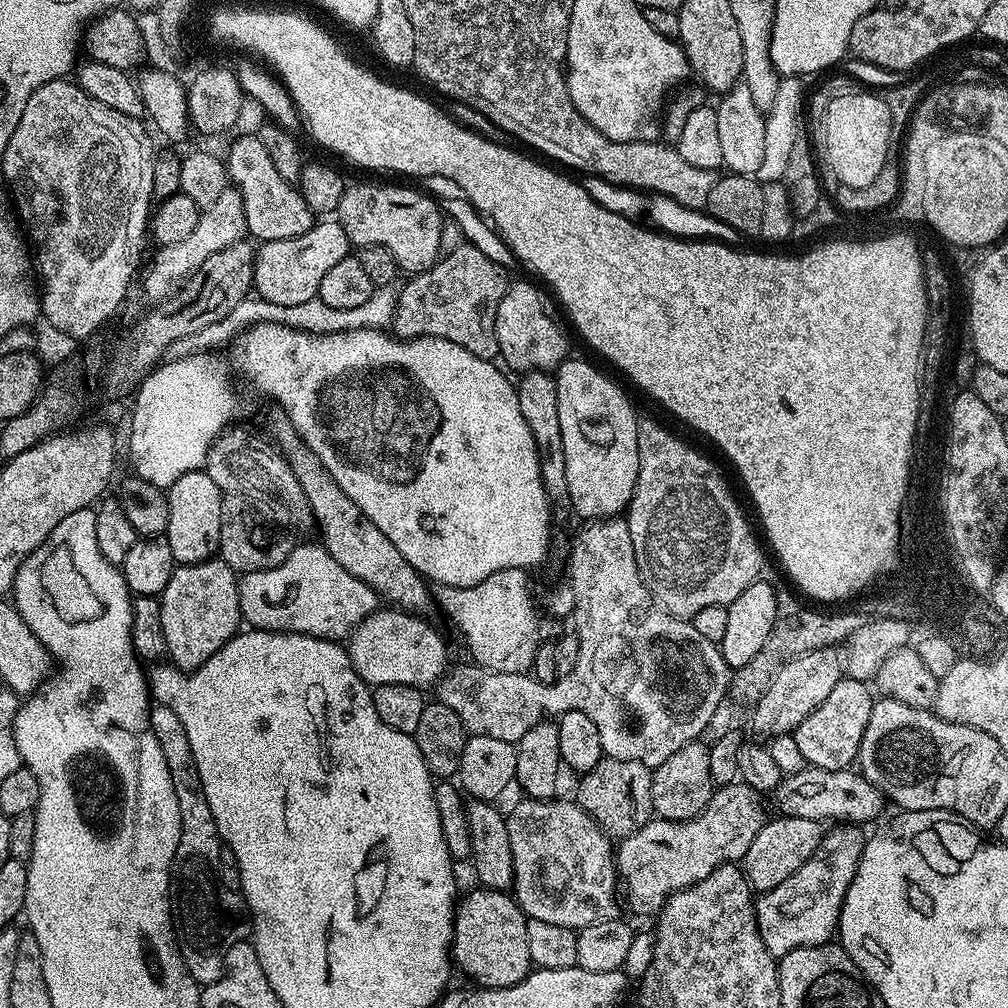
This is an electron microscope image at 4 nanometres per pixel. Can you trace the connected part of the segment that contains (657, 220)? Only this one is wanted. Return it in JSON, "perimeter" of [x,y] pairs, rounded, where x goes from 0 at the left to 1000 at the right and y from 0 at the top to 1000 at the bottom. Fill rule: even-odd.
{"perimeter":[[[580,174],[575,182],[578,188],[585,192],[585,196],[588,196],[589,200],[593,200],[599,207],[656,229],[660,233],[673,234],[675,237],[711,238],[724,244],[732,244],[737,241],[738,235],[726,224],[712,220],[699,209],[679,205],[676,201],[669,200],[664,194],[653,193],[651,190],[640,190],[636,188],[617,187],[595,175]]]}

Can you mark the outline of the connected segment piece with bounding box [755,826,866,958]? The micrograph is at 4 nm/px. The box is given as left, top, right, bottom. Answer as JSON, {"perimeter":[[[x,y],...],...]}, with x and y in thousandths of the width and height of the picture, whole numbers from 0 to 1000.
{"perimeter":[[[849,819],[826,821],[829,821],[826,825],[818,824],[812,843],[780,875],[772,875],[772,879],[749,890],[750,918],[756,935],[760,935],[760,942],[768,949],[776,949],[796,938],[822,936],[830,928],[835,895],[839,883],[843,883],[843,875],[847,875],[859,829]]]}

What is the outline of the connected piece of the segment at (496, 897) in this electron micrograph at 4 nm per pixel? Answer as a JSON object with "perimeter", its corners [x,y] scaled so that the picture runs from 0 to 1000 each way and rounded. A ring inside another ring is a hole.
{"perimeter":[[[470,880],[464,890],[452,899],[452,914],[448,928],[448,951],[477,980],[501,980],[518,974],[530,957],[522,936],[525,912],[503,884]]]}

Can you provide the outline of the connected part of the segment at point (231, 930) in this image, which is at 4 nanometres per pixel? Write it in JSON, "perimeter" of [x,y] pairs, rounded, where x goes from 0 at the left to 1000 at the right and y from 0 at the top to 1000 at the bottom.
{"perimeter":[[[155,700],[148,705],[147,715],[151,721],[153,732],[157,732],[157,740],[161,740],[161,749],[165,752],[165,760],[169,762],[169,776],[173,778],[173,788],[177,788],[179,830],[177,831],[177,843],[171,852],[171,880],[169,882],[175,936],[185,954],[185,962],[188,962],[188,966],[195,976],[205,978],[216,974],[216,970],[220,970],[224,942],[228,942],[228,938],[232,938],[238,933],[247,932],[250,914],[241,888],[235,882],[224,879],[218,870],[220,834],[214,822],[212,808],[208,808],[208,800],[204,796],[202,785],[198,783],[198,773],[188,744],[188,736],[185,736],[185,724],[181,724],[181,716],[177,716],[177,708],[173,708],[173,704],[166,700]]]}

